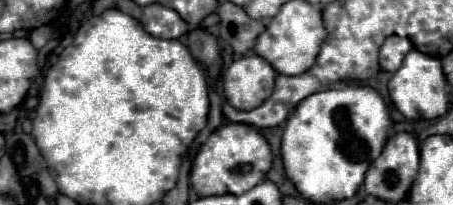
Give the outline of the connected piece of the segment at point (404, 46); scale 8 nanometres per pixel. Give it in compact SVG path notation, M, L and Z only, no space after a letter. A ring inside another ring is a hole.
M398 36L386 38L386 42L380 48L380 68L386 72L398 70L398 66L402 66L402 60L410 50L412 42L408 38L398 38Z

